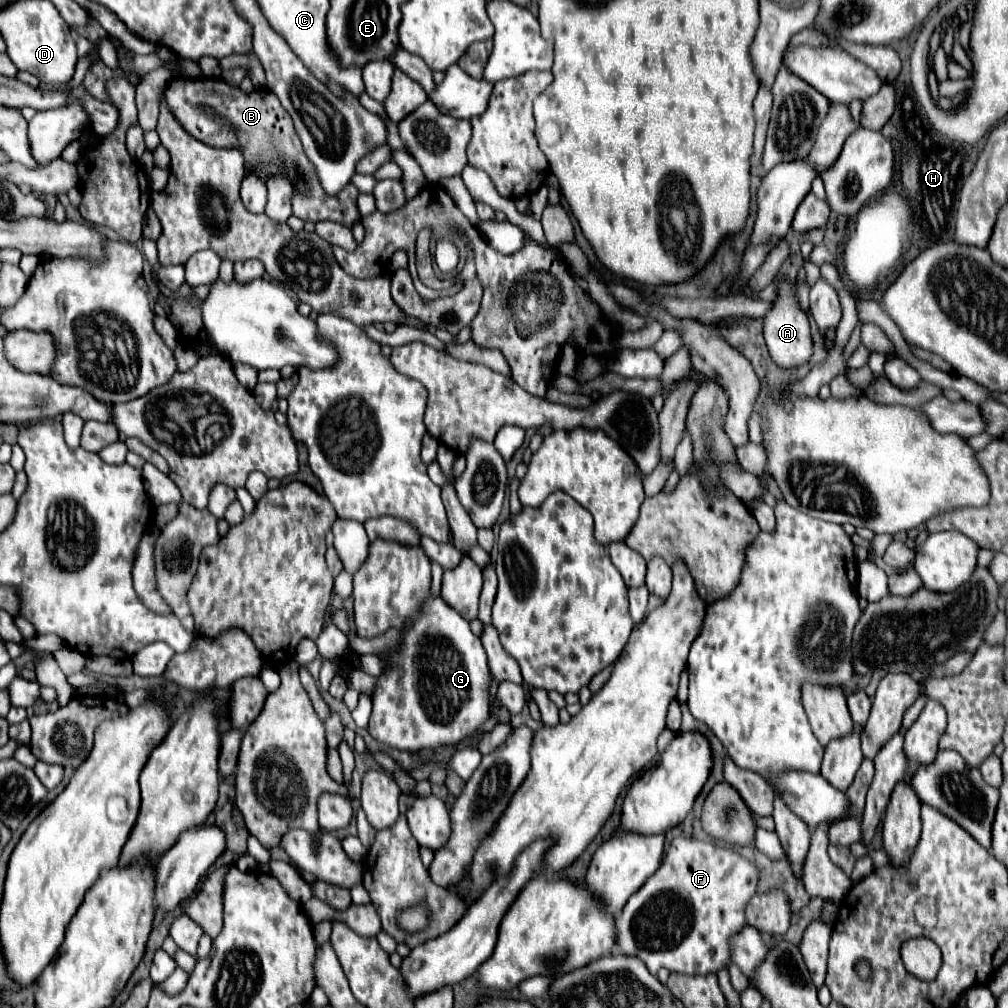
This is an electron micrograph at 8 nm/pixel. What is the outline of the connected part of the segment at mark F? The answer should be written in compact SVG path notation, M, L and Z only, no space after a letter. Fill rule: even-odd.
M675 837L667 855L663 857L663 863L659 867L659 871L627 901L623 913L617 917L617 949L627 953L627 955L637 955L647 969L657 975L657 971L661 967L669 969L671 973L685 973L685 975L709 975L709 973L719 973L721 969L725 969L731 963L731 937L737 935L743 927L745 927L745 905L747 901L757 893L757 885L759 885L759 869L745 859L743 855L725 849L725 847L717 847L713 843L705 843L705 841L695 841L695 839L687 839L687 837Z

